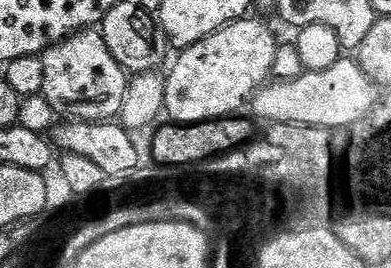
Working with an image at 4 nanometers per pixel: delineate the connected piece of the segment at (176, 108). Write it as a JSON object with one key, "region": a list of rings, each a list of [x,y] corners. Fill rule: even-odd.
{"region":[[[243,18],[234,20],[231,24],[226,24],[220,30],[216,30],[212,34],[208,34],[208,38],[204,38],[200,42],[196,42],[192,46],[181,49],[177,53],[178,61],[174,64],[174,69],[168,72],[166,76],[166,110],[165,115],[169,117],[175,124],[191,124],[192,122],[204,122],[205,120],[219,120],[222,116],[232,116],[243,111],[242,107],[247,107],[248,101],[253,97],[254,93],[271,79],[270,71],[272,70],[272,61],[276,59],[276,50],[278,49],[279,37],[274,37],[274,32],[262,20],[250,20],[251,18]]]}

